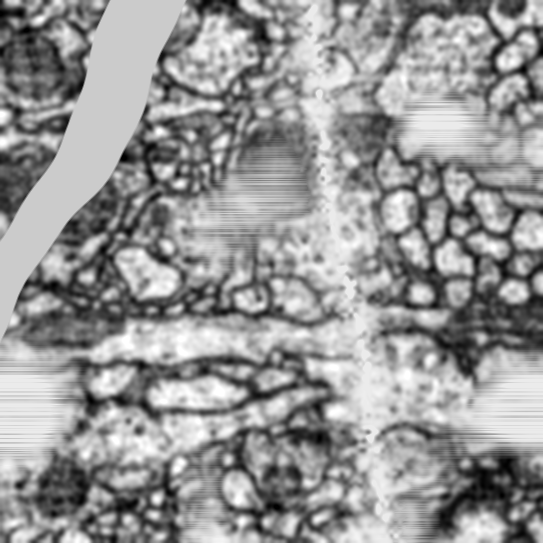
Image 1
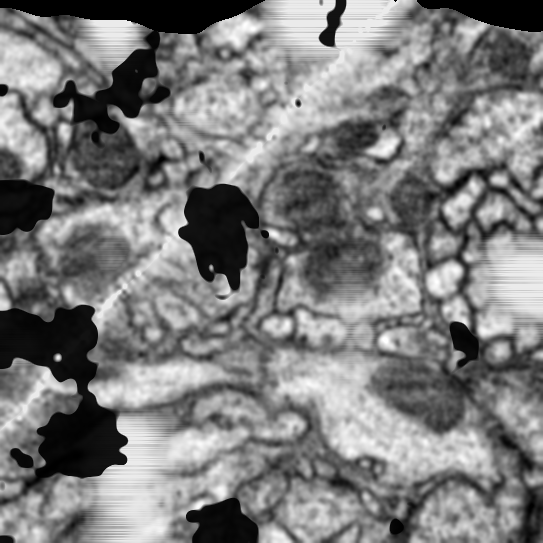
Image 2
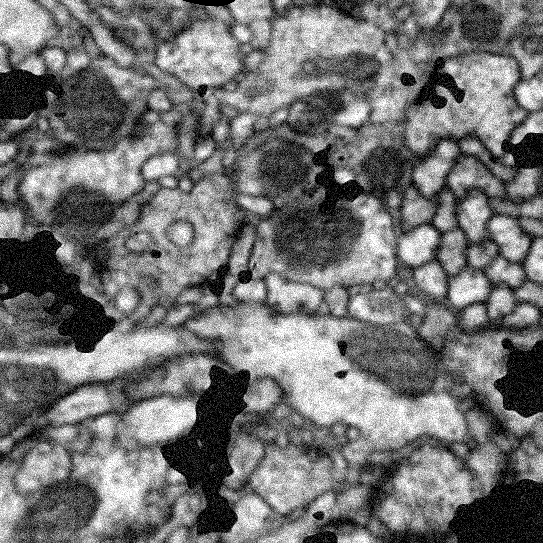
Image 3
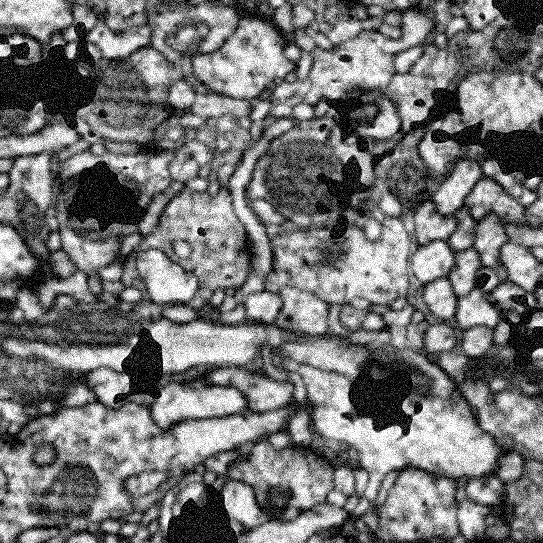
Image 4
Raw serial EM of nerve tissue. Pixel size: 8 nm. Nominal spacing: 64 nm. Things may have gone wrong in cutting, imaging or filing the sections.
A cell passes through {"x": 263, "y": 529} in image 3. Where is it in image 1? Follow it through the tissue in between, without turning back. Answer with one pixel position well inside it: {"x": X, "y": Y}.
{"x": 238, "y": 488}

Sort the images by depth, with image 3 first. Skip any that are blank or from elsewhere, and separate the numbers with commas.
3, 2, 4, 1

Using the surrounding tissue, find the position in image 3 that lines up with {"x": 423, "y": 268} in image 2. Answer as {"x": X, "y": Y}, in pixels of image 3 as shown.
{"x": 395, "y": 233}

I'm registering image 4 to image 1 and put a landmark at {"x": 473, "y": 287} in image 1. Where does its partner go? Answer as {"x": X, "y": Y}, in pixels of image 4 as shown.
{"x": 490, "y": 338}

